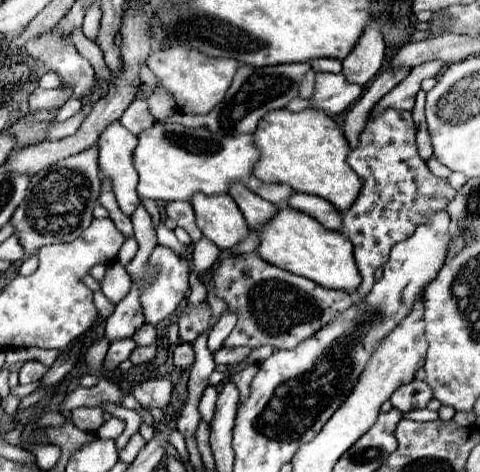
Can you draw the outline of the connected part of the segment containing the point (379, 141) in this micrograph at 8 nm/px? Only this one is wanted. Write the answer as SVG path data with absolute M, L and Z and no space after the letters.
M387 109L371 117L359 137L359 147L349 153L347 163L363 179L359 197L343 215L343 231L353 243L355 263L363 279L355 291L357 301L363 301L363 297L371 291L375 271L387 263L391 247L411 237L419 223L435 211L445 209L457 195L447 179L435 177L427 169L425 161L419 159L417 153L413 117L399 109Z

